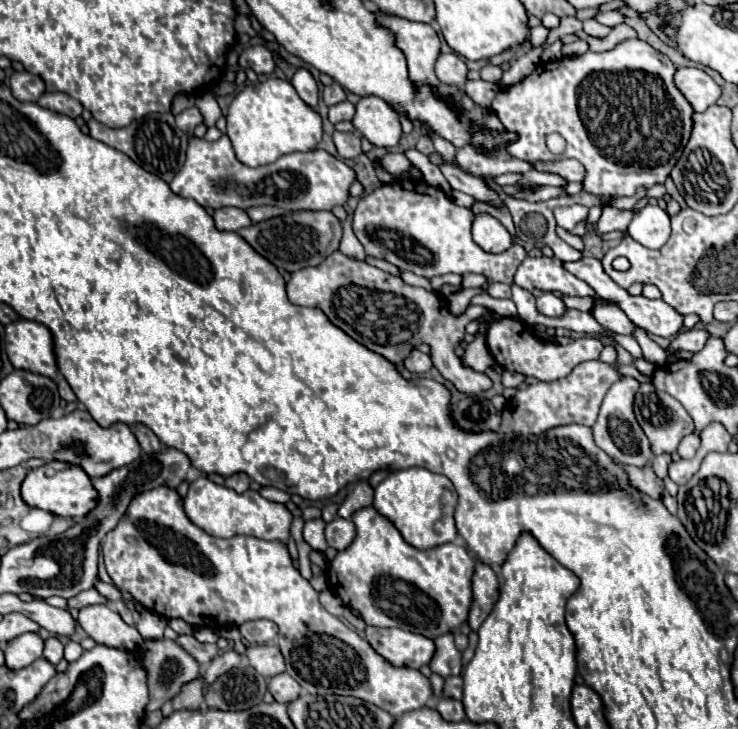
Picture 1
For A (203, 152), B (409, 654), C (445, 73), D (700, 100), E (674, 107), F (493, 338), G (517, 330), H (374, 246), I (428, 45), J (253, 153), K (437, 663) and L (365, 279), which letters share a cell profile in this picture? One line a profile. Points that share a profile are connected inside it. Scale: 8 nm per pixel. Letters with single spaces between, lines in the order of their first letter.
A
B
C
D
E
F G
H
I
J
K
L

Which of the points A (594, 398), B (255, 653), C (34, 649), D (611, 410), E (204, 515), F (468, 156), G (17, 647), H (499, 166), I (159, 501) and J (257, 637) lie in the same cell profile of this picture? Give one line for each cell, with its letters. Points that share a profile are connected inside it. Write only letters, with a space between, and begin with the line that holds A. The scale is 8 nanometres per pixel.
A
B
C G
D
E
F H
I
J

